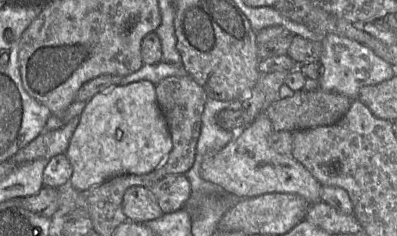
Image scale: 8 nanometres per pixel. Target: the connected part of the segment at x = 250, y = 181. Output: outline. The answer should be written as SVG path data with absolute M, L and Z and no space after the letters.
M262 112L253 123L236 132L222 150L202 162L202 179L239 198L293 193L303 197L310 205L321 201L322 185L291 155L282 155L270 146L269 138L273 132L270 119Z

